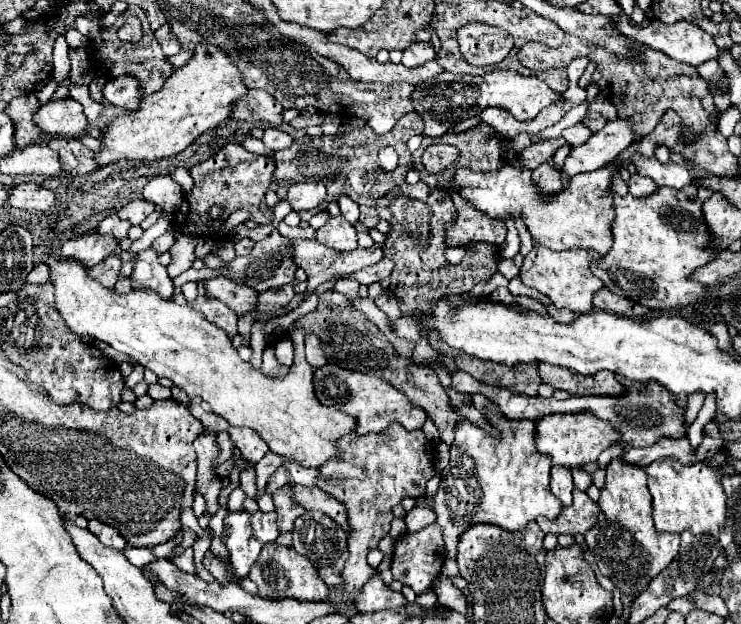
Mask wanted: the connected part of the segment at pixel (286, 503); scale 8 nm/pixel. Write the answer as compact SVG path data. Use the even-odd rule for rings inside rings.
M284 485L278 491L274 491L274 505L276 505L276 513L278 513L280 531L292 531L294 519L304 513L304 507L300 509L300 505L296 505L290 491L292 491L290 485Z

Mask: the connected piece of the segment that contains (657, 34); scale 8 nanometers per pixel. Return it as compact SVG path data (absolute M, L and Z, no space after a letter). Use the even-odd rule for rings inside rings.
M620 13L616 17L610 17L610 19L622 35L626 35L630 39L636 39L636 41L642 41L648 47L658 49L658 51L666 53L668 57L672 57L676 61L682 61L682 63L688 63L688 65L694 65L694 67L708 61L708 59L716 59L720 55L720 49L716 47L714 37L708 35L706 31L702 31L698 25L688 23L688 21L678 21L678 23L672 23L672 25L666 25L666 23L660 23L660 21L650 21L646 27L640 27L640 25L634 25L624 13Z

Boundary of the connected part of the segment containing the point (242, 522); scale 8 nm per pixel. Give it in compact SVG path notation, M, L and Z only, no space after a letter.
M246 509L242 511L230 511L224 517L226 527L226 547L230 553L230 561L240 577L246 577L246 573L256 563L256 557L260 555L262 543L256 541L250 527L250 513Z

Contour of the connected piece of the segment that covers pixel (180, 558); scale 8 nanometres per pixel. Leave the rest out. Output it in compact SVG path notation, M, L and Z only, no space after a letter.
M184 549L182 553L178 553L174 559L170 559L176 567L188 571L188 573L194 573L196 575L196 565L194 565L194 555L192 555L192 549Z

